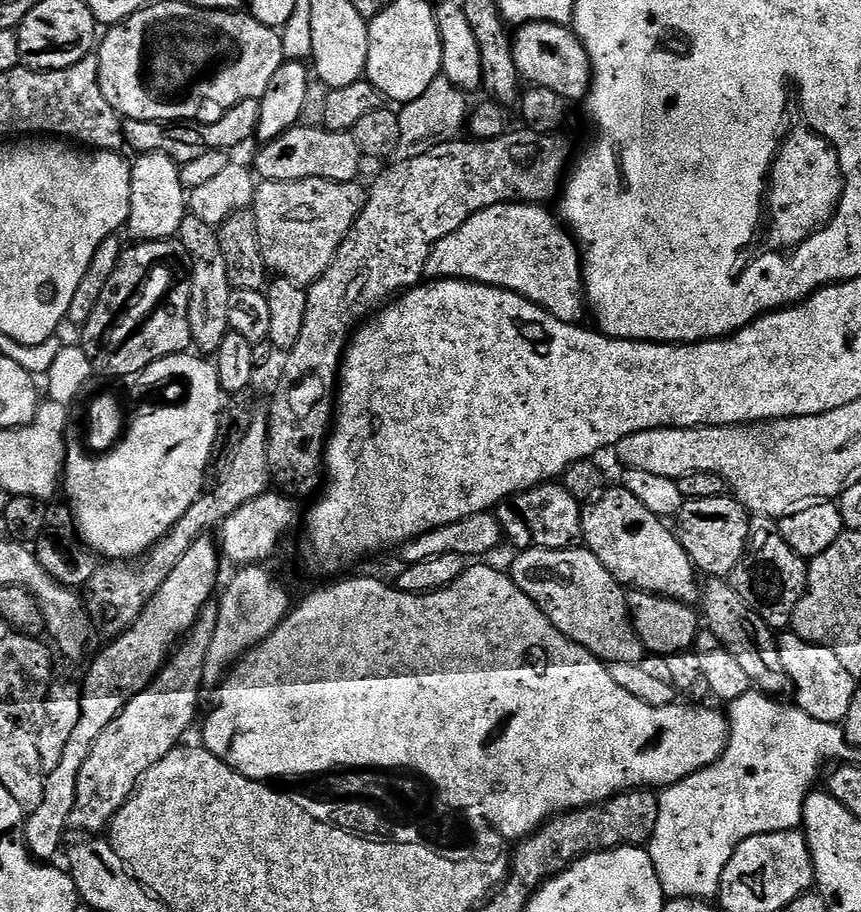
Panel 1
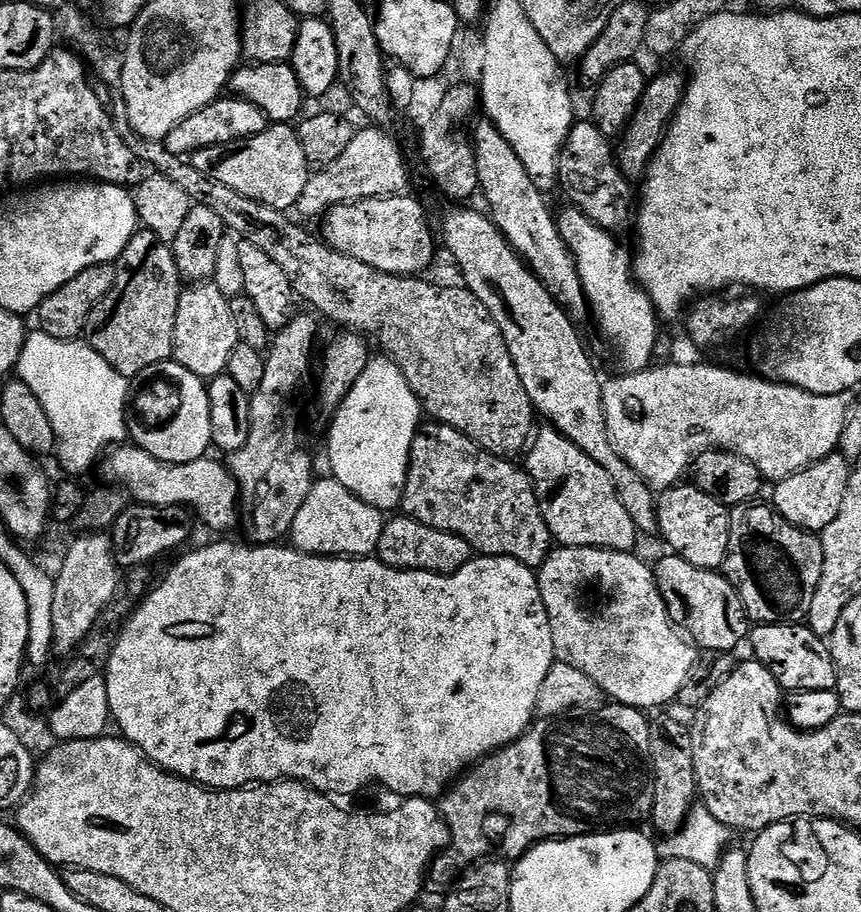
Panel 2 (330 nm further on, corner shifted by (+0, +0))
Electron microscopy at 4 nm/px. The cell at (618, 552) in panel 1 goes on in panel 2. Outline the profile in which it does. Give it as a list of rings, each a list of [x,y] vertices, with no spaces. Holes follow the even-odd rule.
[[[544,426],[540,430],[527,449],[526,471],[532,478],[553,541],[565,548],[609,548],[615,552],[632,552],[638,533],[630,514],[626,514],[626,506],[622,506],[616,496],[610,474],[555,428]]]

